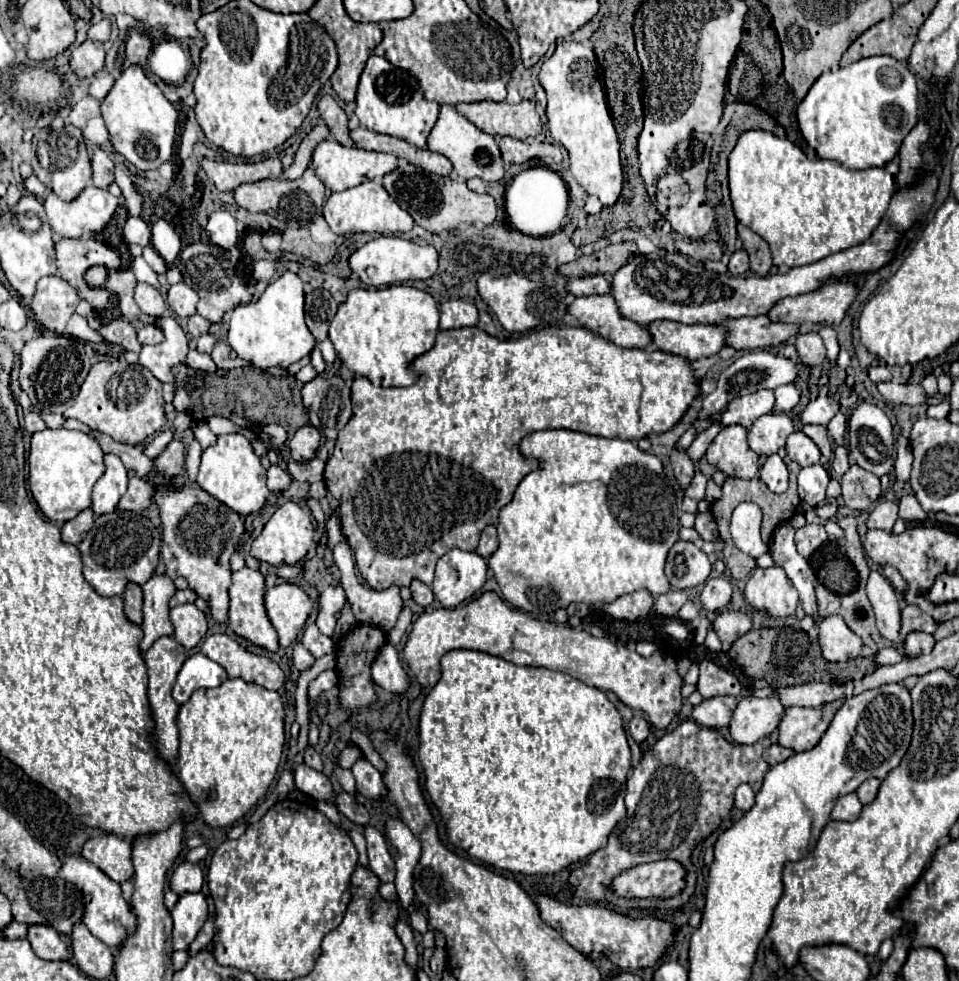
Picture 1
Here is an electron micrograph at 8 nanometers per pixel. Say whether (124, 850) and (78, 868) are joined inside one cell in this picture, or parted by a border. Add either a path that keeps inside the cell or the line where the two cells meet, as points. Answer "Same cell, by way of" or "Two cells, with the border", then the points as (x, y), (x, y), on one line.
Two cells, with the border (80, 855), (86, 861), (93, 863), (98, 869), (106, 873), (112, 881), (121, 884)

